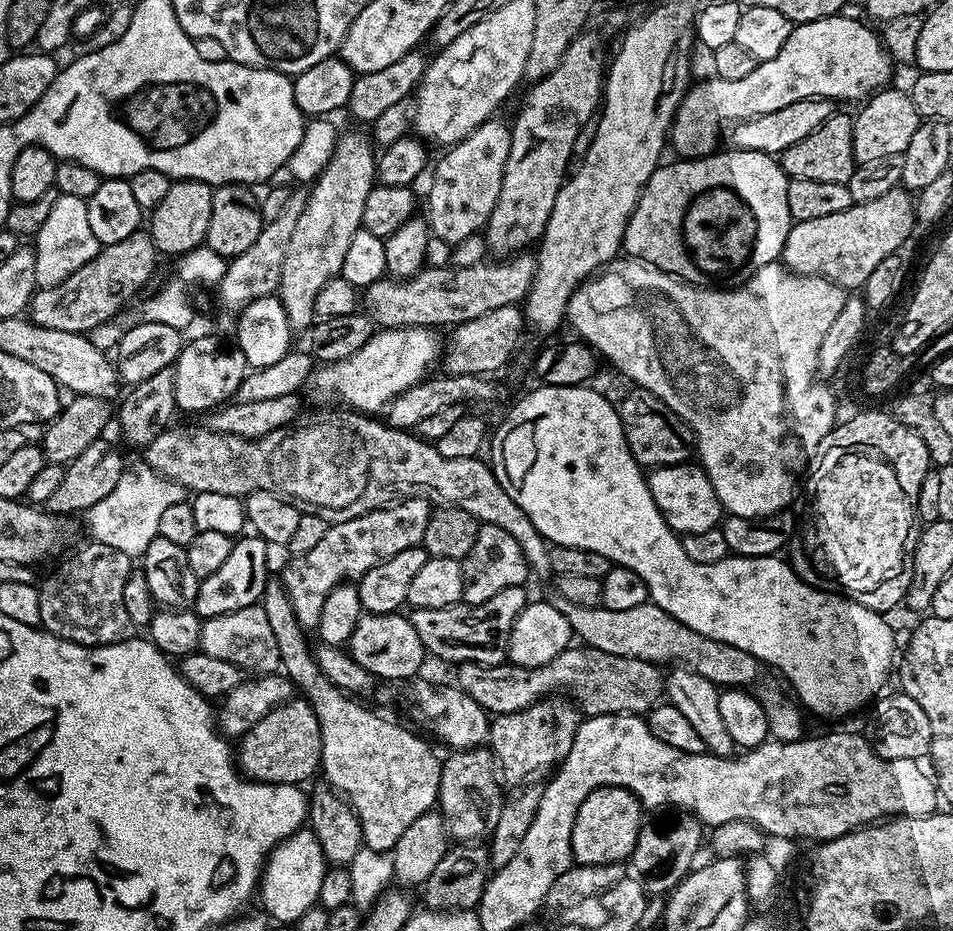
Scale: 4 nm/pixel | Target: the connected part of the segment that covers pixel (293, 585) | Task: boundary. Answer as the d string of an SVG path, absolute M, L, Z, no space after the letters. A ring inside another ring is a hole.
M419 498L398 500L386 508L370 510L358 518L350 518L346 522L328 525L326 534L306 554L292 556L284 568L282 583L290 598L290 606L294 606L294 618L305 630L315 630L318 618L322 618L322 602L326 602L326 594L339 584L359 581L378 562L386 562L386 558L394 558L402 550L419 548L424 543L426 522L430 522L433 505Z

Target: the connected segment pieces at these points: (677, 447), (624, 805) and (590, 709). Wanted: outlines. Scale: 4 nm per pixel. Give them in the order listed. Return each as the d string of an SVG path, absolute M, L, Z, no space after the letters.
M633 387L631 391L632 396L619 401L618 411L626 446L632 457L644 470L661 468L667 464L685 463L691 457L688 455L693 455L694 452L694 433L688 427L688 423L678 414L674 414L674 410L666 406L666 402L650 394L650 390Z
M605 786L595 788L593 792L586 794L586 798L582 798L582 806L578 806L578 814L574 818L570 834L573 861L576 864L610 864L627 861L642 832L640 812L642 813L640 799L629 788Z
M569 646L542 666L518 666L511 662L462 664L455 669L455 683L489 714L517 712L542 698L567 694L585 717L622 716L647 714L661 703L666 680L662 672L660 676L660 671L650 660L622 658L618 654L606 654L587 646Z

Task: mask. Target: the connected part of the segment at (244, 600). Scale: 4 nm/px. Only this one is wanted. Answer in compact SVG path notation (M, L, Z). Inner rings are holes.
M241 535L233 543L230 554L226 562L222 562L221 568L200 580L200 589L194 605L195 615L207 618L218 614L234 614L234 610L242 610L251 604L260 604L264 588L270 579L268 552L270 552L270 545L261 536Z

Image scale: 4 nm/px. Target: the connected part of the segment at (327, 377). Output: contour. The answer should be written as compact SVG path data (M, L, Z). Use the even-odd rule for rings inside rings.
M380 328L378 334L372 335L370 342L358 350L358 354L317 367L310 388L320 396L348 400L347 407L352 410L387 409L397 392L410 390L412 384L420 383L429 375L428 367L435 360L437 363L442 348L442 340L436 336L439 335L434 328Z

